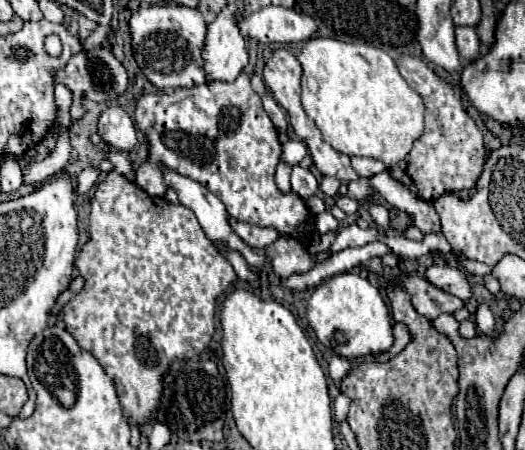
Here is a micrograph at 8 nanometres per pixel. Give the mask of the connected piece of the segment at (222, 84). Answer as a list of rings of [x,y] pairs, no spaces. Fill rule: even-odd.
[[[241,73],[235,81],[211,81],[209,85],[197,85],[189,89],[173,91],[155,91],[139,97],[135,107],[135,125],[147,137],[149,159],[135,171],[135,183],[147,191],[151,197],[163,197],[167,191],[163,171],[171,169],[179,175],[185,175],[193,181],[199,181],[203,187],[217,195],[229,215],[243,223],[253,223],[257,227],[275,227],[283,235],[295,235],[297,227],[311,219],[305,201],[295,193],[281,193],[275,185],[275,167],[279,163],[281,145],[277,129],[261,107],[259,95],[251,89],[249,75]]]

